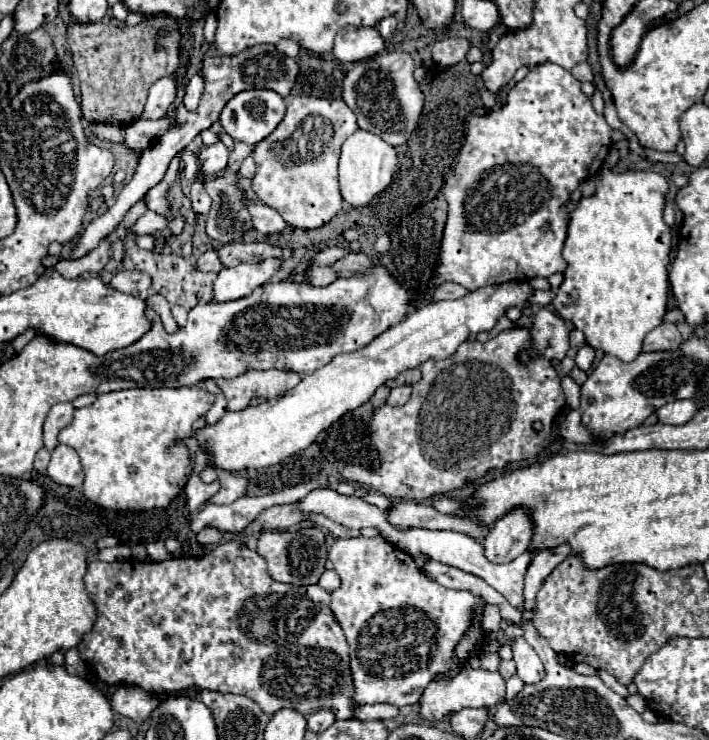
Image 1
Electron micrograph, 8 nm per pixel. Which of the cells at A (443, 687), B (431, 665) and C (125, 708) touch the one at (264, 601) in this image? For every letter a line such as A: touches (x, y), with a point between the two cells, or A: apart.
A: apart
B: touches (349, 648)
C: touches (138, 686)

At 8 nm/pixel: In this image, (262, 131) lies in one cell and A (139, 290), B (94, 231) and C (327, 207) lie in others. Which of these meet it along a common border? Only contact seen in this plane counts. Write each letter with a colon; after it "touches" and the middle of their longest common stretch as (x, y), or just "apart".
A: apart
B: touches (251, 89)
C: touches (276, 125)

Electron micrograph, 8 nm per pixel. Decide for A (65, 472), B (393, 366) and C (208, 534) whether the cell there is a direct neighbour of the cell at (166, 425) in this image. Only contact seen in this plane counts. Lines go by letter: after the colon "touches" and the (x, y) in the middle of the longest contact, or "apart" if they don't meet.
A: touches (79, 460)
B: touches (187, 449)
C: apart

